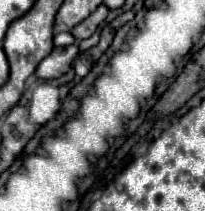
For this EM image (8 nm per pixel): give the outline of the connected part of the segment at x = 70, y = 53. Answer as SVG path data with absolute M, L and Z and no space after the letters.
M54 48L52 54L48 54L36 68L36 78L44 78L44 80L52 80L52 78L60 78L62 74L66 74L70 70L72 58L74 58L74 50L68 48Z

